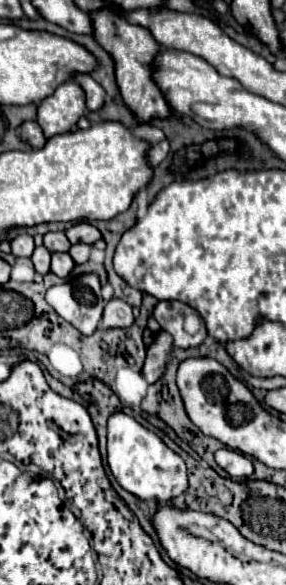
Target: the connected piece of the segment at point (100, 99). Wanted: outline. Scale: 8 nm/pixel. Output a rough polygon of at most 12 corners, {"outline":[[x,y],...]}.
{"outline":[[76,72],[74,80],[86,92],[88,110],[104,104],[104,88],[90,74]]}

